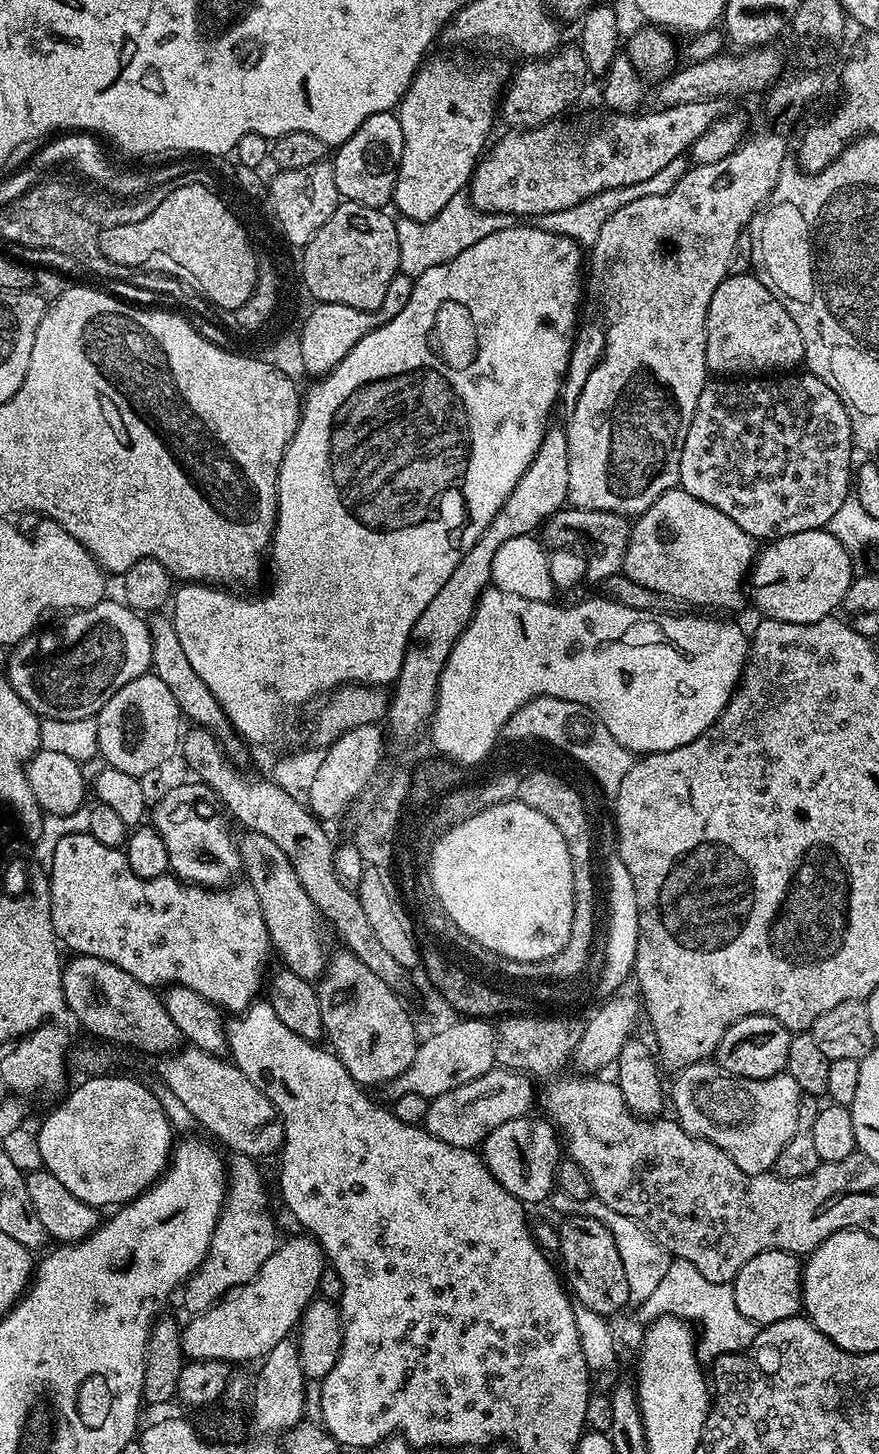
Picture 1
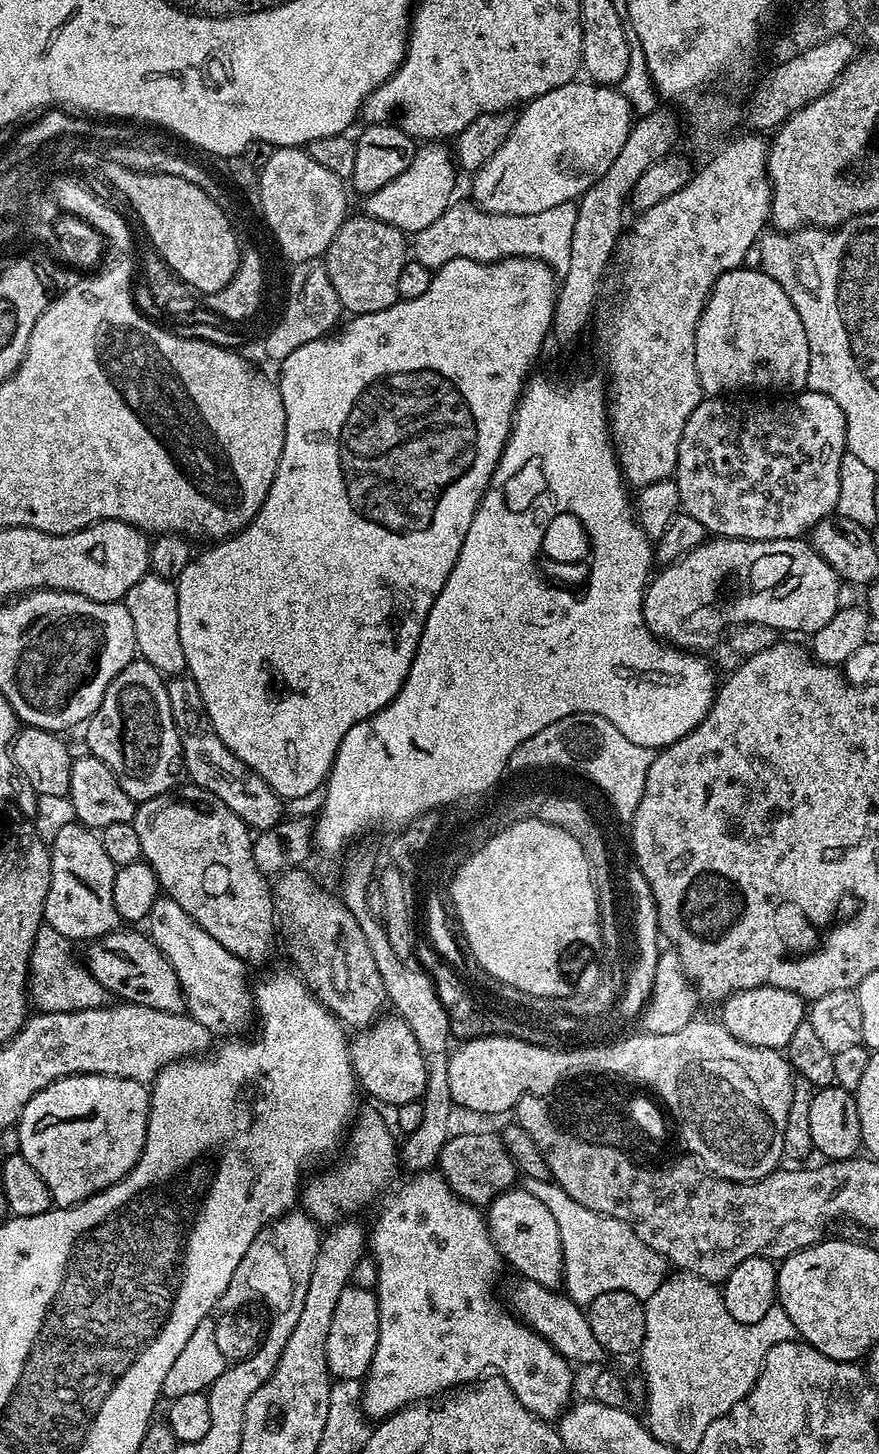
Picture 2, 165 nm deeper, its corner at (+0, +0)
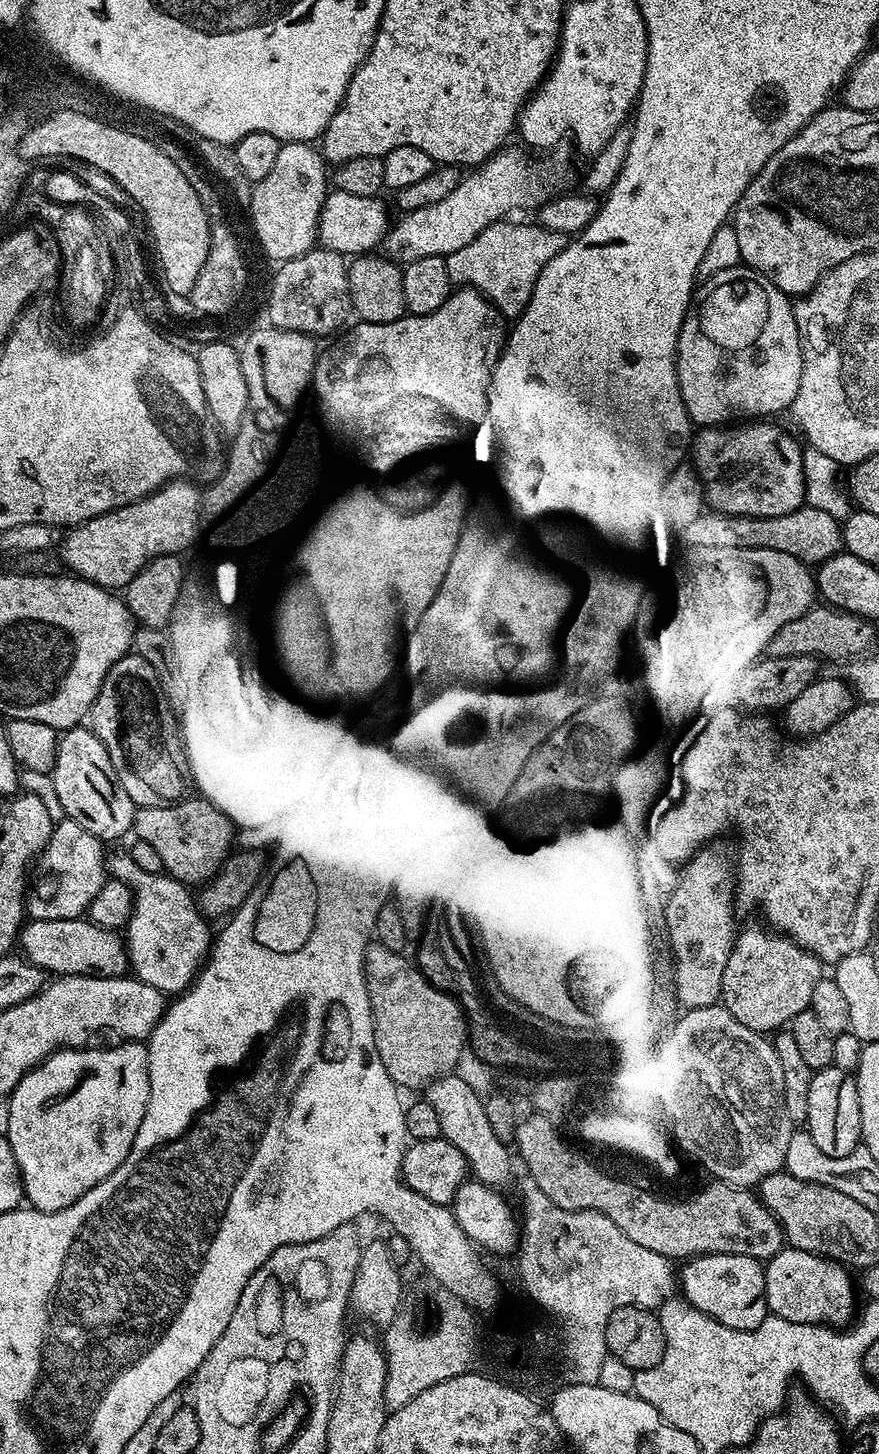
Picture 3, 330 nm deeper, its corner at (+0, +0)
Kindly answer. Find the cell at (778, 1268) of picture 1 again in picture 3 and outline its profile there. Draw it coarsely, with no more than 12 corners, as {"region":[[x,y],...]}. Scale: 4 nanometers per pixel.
{"region":[[742,1254],[693,1256],[683,1299],[730,1330],[770,1315],[765,1265]]}

